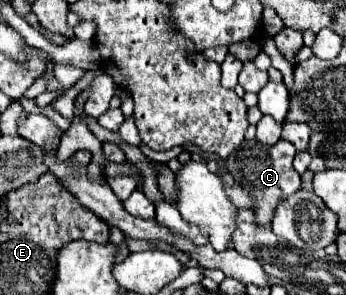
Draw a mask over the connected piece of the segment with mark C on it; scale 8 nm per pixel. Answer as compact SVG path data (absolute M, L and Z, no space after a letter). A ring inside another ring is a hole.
M244 140L242 146L238 148L236 154L236 180L240 180L244 184L244 188L248 188L248 192L256 197L256 222L270 226L272 220L272 212L276 208L276 204L280 202L280 198L286 198L288 194L296 192L300 188L300 176L298 172L292 168L292 158L296 154L296 148L292 142L280 140L272 146L260 144L256 140ZM264 152L264 154L262 154Z

